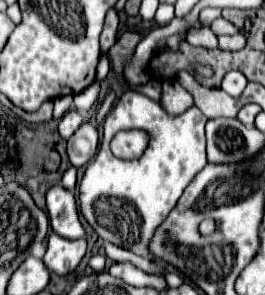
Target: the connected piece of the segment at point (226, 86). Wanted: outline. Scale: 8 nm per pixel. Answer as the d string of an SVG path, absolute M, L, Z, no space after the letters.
M230 71L222 81L222 89L232 97L240 97L242 91L246 89L246 85L248 85L248 81L240 71Z

